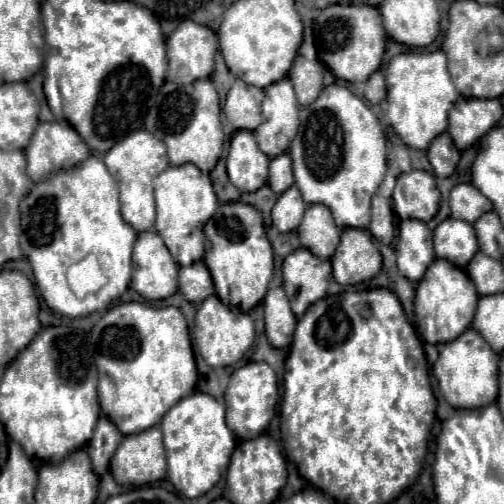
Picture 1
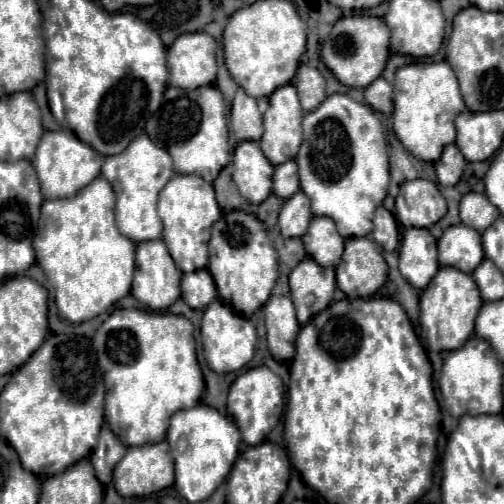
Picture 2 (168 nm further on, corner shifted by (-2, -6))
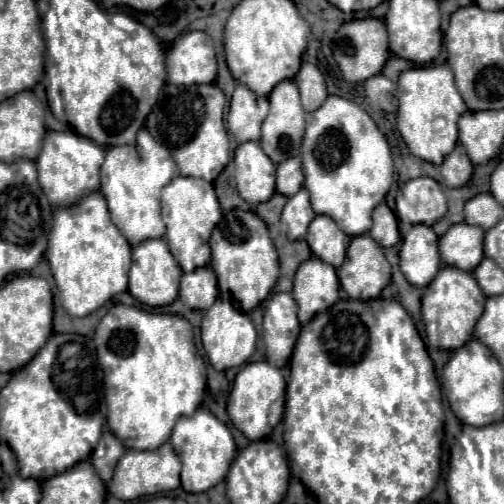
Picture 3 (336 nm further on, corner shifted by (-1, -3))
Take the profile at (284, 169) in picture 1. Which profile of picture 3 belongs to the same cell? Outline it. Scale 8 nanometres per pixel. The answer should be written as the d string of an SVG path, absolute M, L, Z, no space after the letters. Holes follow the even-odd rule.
M291 157L283 163L277 165L277 193L291 197L295 195L295 191L301 189L303 185L303 171L301 171L301 159L299 157Z

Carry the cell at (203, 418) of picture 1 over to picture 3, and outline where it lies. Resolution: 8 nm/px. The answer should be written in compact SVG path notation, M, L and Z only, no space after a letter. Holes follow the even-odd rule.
M199 407L189 417L179 417L169 443L175 447L175 453L181 459L181 485L187 493L205 493L225 479L231 459L237 453L233 435L225 423L221 423L207 407Z

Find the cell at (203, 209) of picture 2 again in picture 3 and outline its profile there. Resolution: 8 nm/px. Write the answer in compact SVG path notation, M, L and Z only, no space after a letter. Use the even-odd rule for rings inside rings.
M175 177L171 179L169 185L163 187L161 191L161 215L163 223L167 225L165 241L181 265L181 269L193 271L195 267L205 267L211 259L211 249L209 249L209 237L221 219L221 207L213 189L213 183L205 179L195 179L195 177Z

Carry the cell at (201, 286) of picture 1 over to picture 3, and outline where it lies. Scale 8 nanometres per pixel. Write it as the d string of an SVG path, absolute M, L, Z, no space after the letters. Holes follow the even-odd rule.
M201 267L191 273L183 273L179 299L189 309L207 309L217 299L217 279L211 267Z

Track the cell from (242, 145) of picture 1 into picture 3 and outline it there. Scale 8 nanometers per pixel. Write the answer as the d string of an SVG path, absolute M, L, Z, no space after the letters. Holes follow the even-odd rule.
M257 141L241 143L233 161L237 191L247 203L263 203L275 193L275 165Z

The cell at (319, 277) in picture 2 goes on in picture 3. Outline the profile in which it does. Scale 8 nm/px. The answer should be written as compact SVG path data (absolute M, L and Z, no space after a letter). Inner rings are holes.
M321 259L303 261L293 279L293 299L299 307L299 321L309 323L319 311L325 311L339 299L339 279L335 267Z

